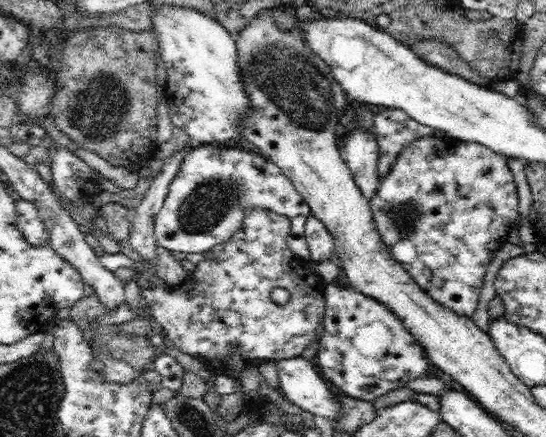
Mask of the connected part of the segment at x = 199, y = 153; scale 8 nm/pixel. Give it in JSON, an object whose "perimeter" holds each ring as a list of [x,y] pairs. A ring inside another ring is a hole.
{"perimeter":[[[216,144],[200,145],[184,156],[160,213],[155,217],[157,245],[180,253],[206,253],[231,240],[243,228],[245,217],[257,209],[268,209],[290,219],[286,244],[295,256],[310,259],[305,226],[311,209],[296,191],[280,167],[272,161],[236,148],[219,148]]]}

